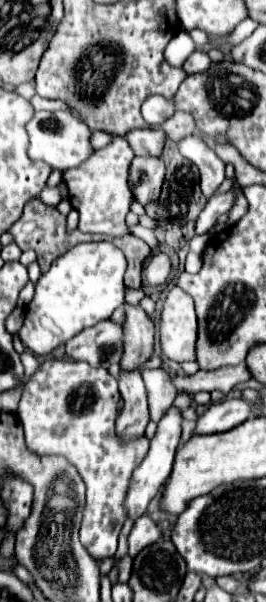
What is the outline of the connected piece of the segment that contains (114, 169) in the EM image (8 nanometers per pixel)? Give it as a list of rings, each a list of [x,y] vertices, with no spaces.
[[[114,138],[108,146],[96,150],[86,162],[64,172],[64,182],[70,194],[68,200],[80,214],[78,228],[82,232],[98,232],[112,238],[128,234],[124,218],[134,200],[128,188],[128,166],[132,158],[134,158],[134,152],[128,146],[128,142],[124,138]]]

